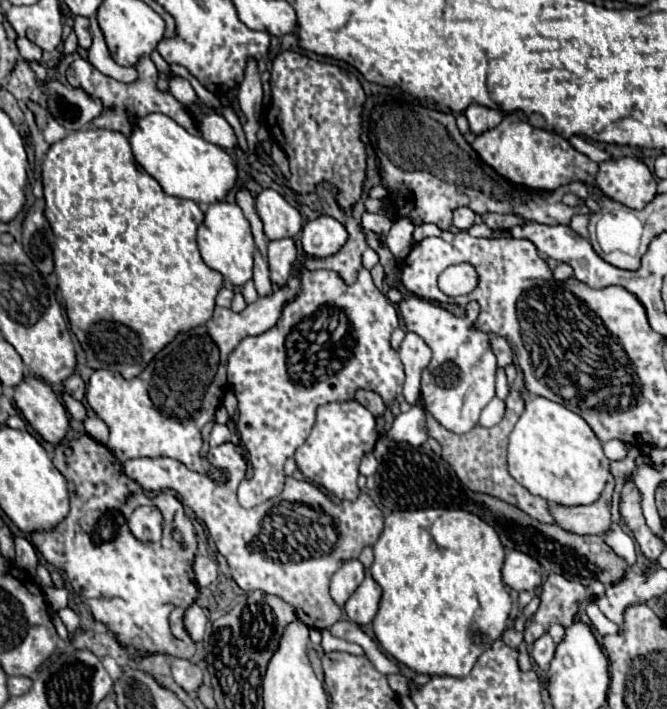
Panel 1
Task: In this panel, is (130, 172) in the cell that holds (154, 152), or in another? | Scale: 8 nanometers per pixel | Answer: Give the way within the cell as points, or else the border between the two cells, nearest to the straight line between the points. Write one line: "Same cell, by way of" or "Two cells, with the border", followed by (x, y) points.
Two cells, with the border (129, 137), (129, 142), (138, 165), (143, 167), (157, 180), (165, 194), (193, 200), (193, 202), (203, 207)

